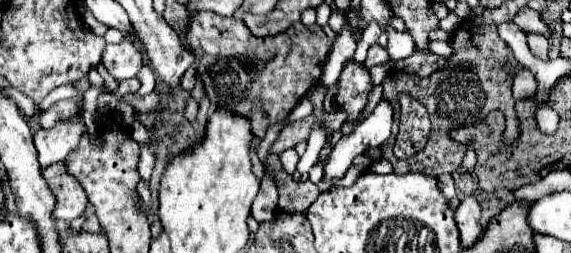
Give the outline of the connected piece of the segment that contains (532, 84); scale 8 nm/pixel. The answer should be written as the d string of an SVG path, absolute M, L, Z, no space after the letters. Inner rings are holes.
M521 67L513 77L513 97L515 97L515 101L531 99L535 95L535 87L537 87L537 81L533 79L533 75L527 69Z

